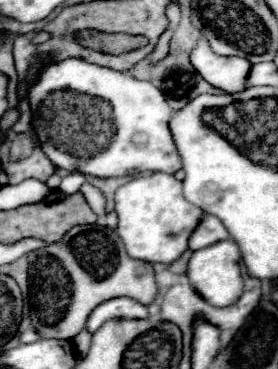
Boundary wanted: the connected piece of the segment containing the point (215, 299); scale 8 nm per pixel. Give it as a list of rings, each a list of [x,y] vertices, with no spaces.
[[[220,240],[206,248],[200,248],[192,254],[188,262],[188,280],[200,292],[204,300],[214,306],[230,306],[242,294],[242,276],[240,276],[240,250],[234,240]]]

